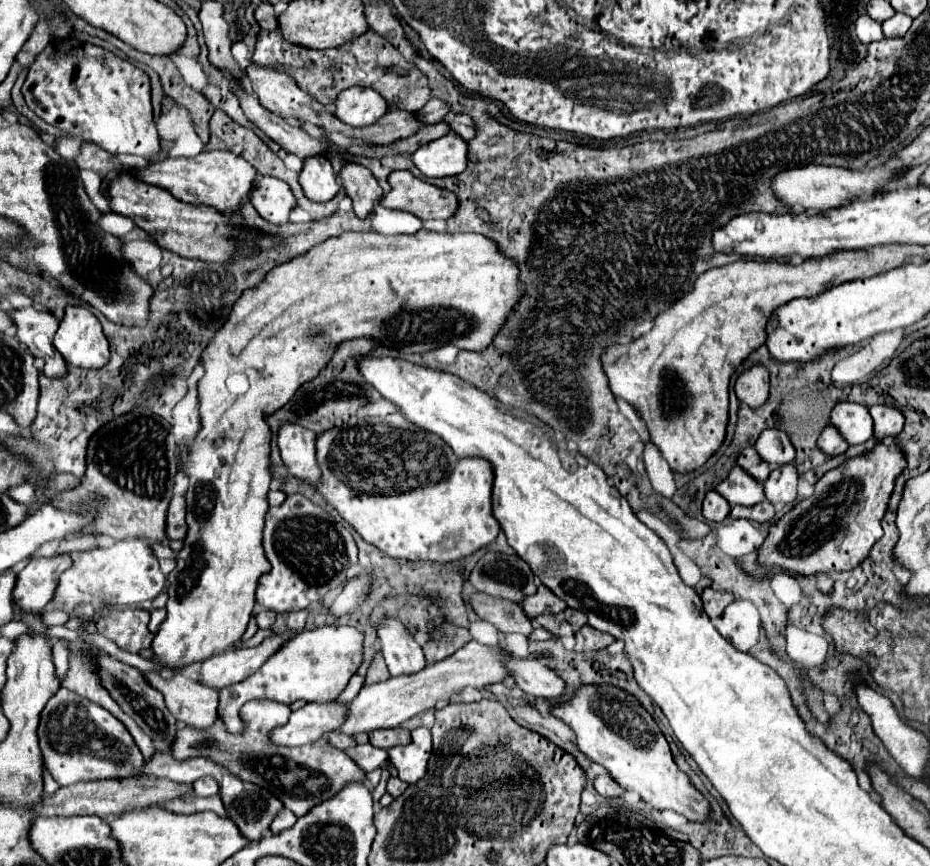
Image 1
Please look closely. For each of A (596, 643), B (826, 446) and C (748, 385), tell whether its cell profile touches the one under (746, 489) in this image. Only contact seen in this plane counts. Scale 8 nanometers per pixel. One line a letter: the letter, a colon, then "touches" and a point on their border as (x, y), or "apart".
A: apart
B: apart
C: apart

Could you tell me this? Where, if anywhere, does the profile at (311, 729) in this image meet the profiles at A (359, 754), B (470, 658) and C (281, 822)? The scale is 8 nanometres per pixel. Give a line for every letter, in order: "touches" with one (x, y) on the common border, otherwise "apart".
A: apart
B: touches (346, 716)
C: apart

